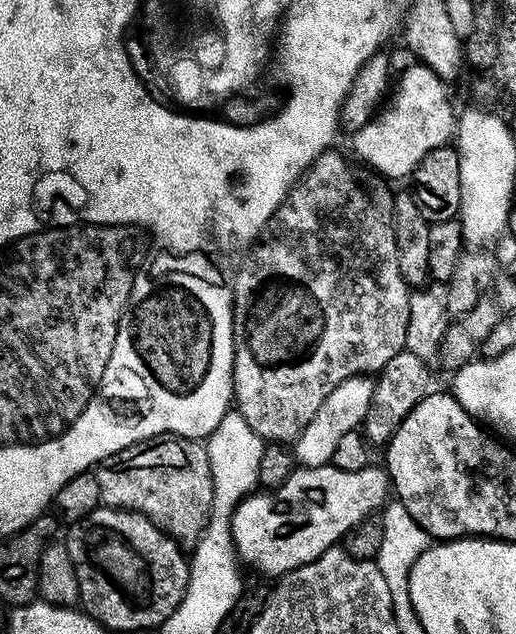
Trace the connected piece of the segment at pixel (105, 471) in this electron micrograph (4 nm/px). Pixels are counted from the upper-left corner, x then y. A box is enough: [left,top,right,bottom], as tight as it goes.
[95,435,213,547]

